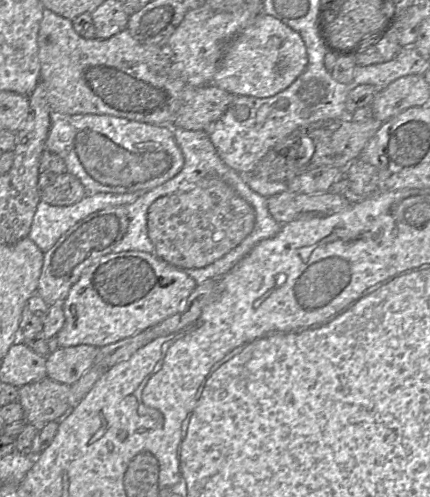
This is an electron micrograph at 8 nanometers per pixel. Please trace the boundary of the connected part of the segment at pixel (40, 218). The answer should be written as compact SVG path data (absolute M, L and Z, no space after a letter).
M145 191L86 195L70 206L53 206L40 199L28 234L43 252L50 249L70 227L94 212L136 201Z

